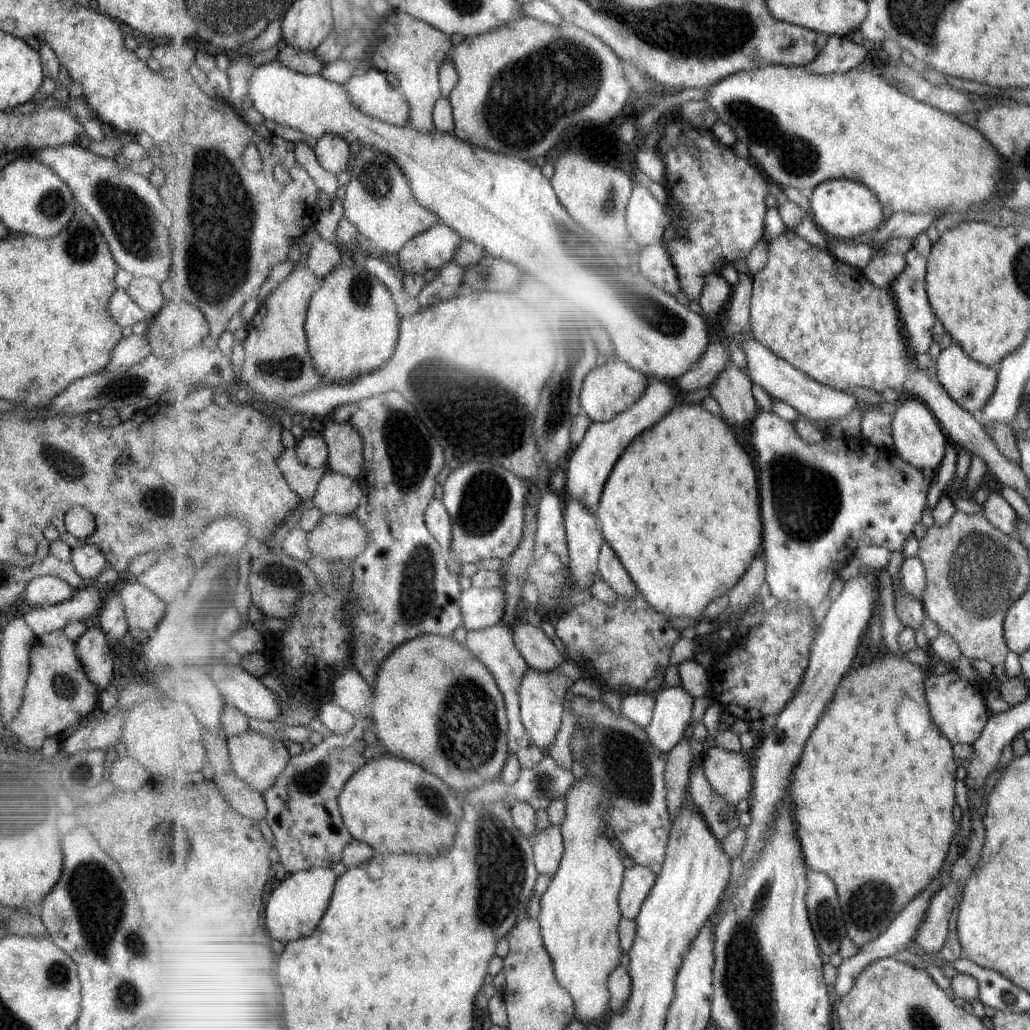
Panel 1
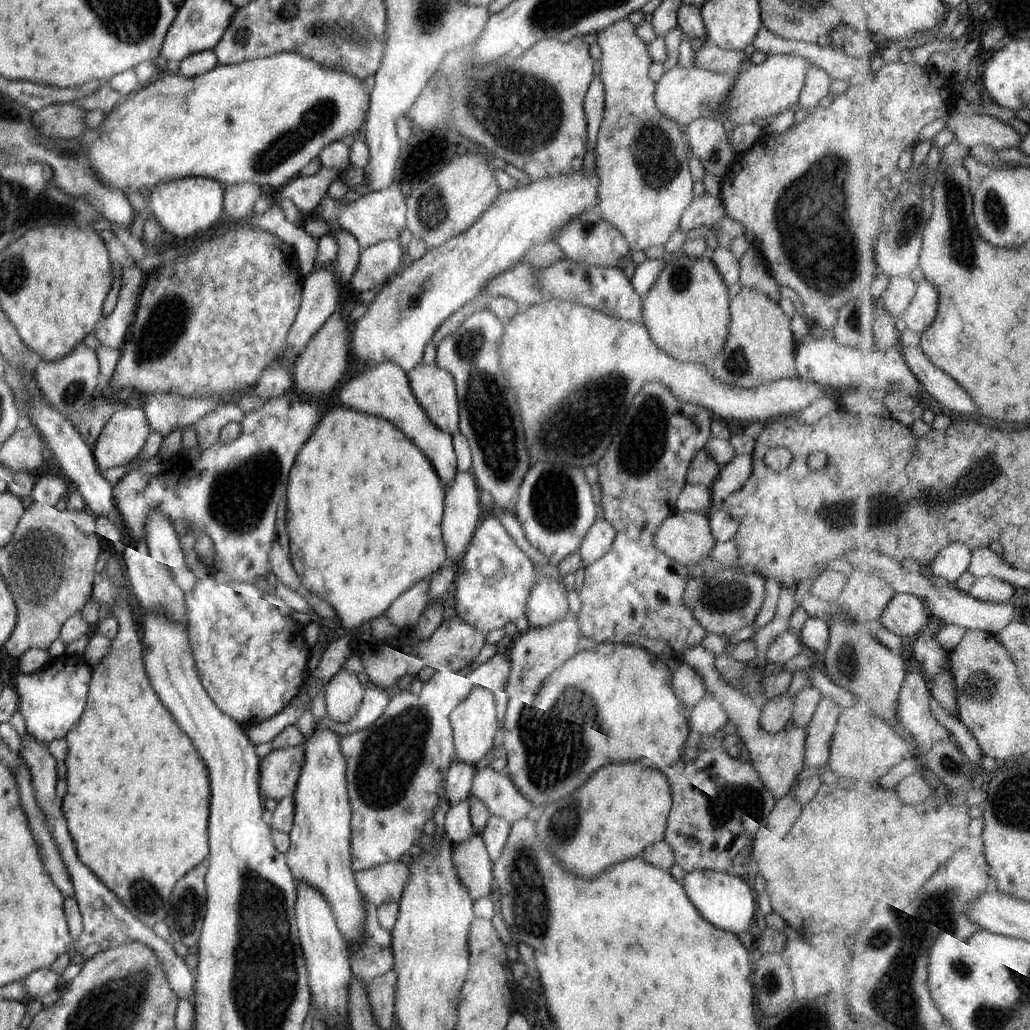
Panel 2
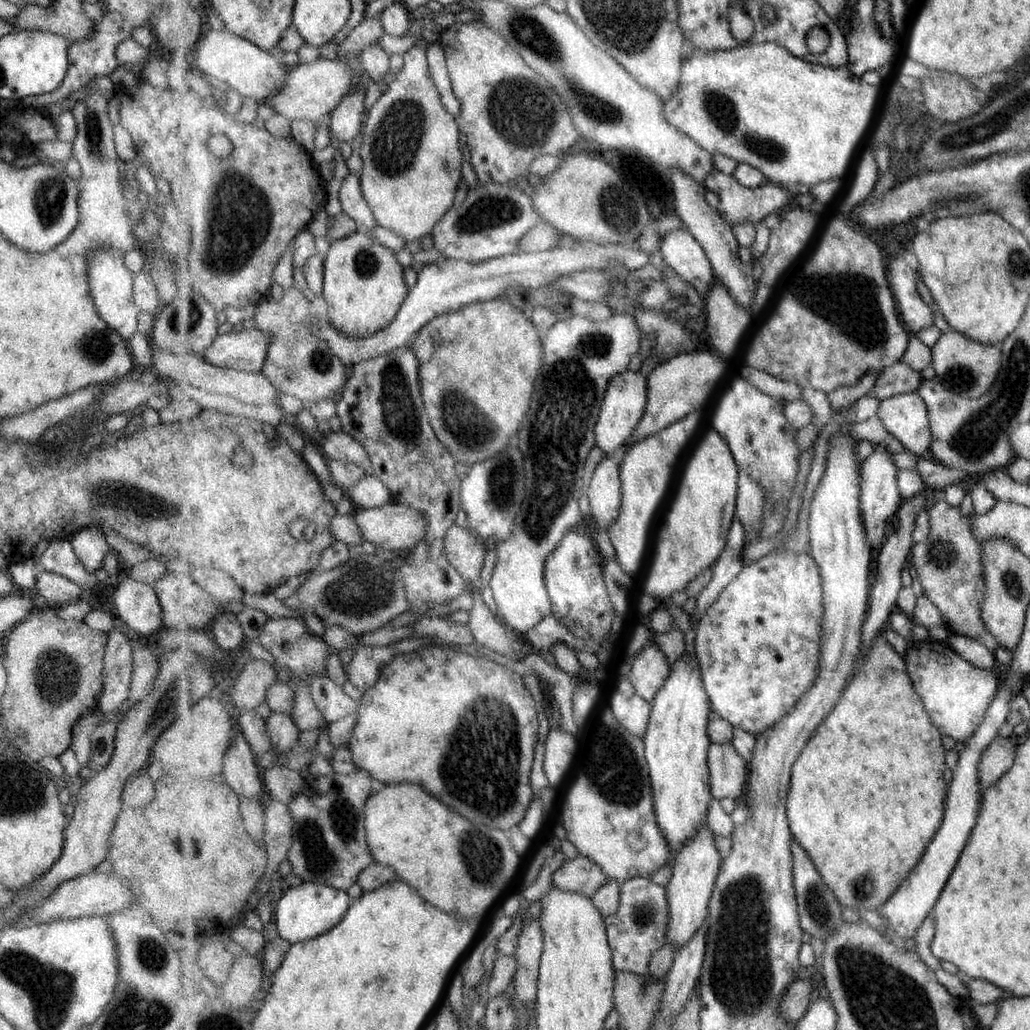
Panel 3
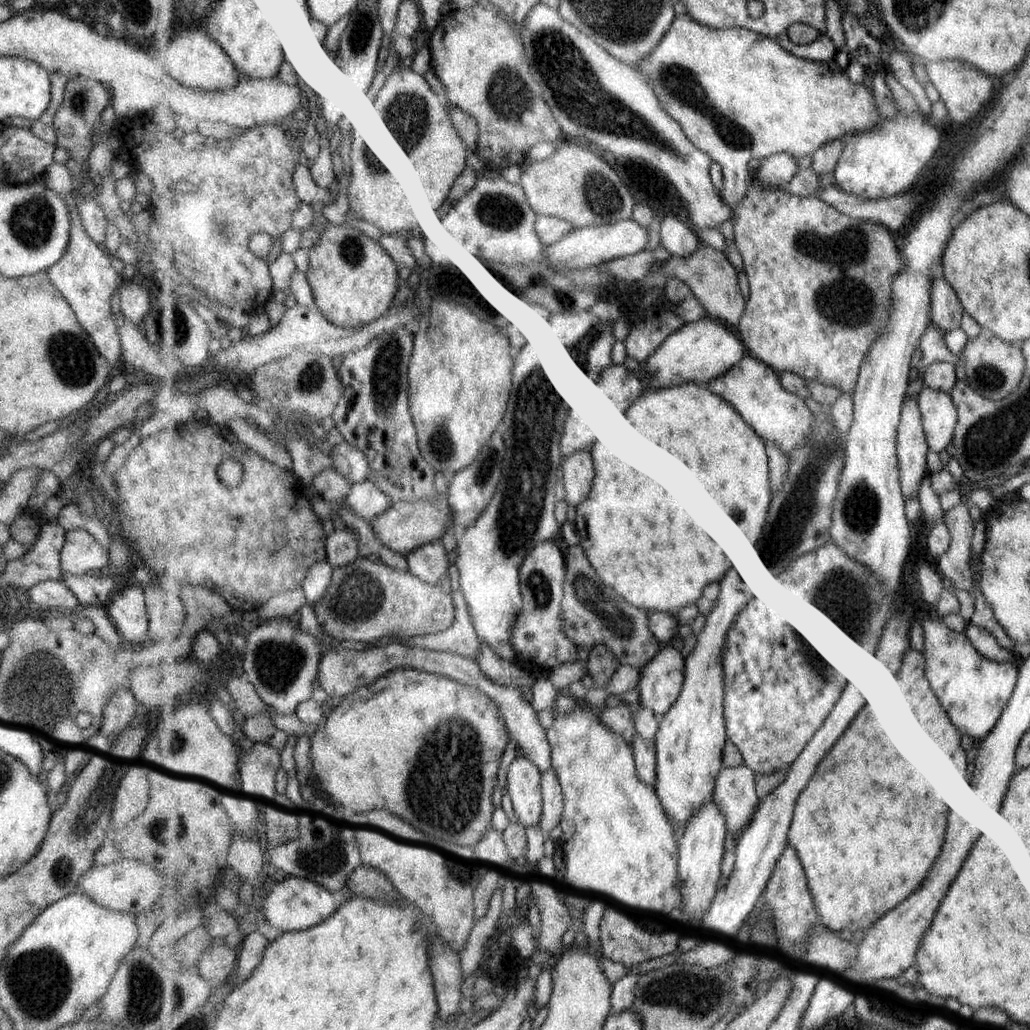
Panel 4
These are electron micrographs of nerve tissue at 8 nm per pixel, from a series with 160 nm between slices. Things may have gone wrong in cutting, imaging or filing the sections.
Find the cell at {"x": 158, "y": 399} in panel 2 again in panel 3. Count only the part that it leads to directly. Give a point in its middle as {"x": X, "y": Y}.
{"x": 900, "y": 378}

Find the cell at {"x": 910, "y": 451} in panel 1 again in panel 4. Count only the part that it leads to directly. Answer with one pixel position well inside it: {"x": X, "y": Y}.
{"x": 941, "y": 413}

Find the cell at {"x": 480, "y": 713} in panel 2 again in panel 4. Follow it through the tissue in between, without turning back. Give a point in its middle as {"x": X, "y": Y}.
{"x": 525, "y": 782}

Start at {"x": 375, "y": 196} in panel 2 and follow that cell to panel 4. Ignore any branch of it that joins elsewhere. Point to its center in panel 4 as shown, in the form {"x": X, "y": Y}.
{"x": 778, "y": 171}

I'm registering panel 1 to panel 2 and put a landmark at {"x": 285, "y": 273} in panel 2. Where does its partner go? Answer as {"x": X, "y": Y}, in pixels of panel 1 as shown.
{"x": 756, "y": 267}

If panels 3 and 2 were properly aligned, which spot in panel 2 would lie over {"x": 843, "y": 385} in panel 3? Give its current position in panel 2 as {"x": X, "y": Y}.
{"x": 181, "y": 399}

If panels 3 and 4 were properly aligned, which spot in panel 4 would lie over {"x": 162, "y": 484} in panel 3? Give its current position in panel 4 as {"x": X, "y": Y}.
{"x": 149, "y": 495}

